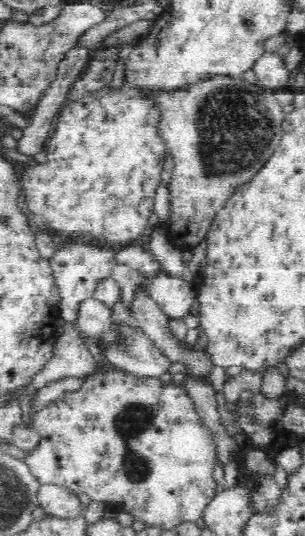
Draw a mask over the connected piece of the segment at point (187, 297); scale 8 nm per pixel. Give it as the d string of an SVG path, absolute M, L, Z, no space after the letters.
M157 275L148 284L150 297L162 308L162 311L173 318L183 318L191 314L191 306L196 300L194 280L183 280Z

